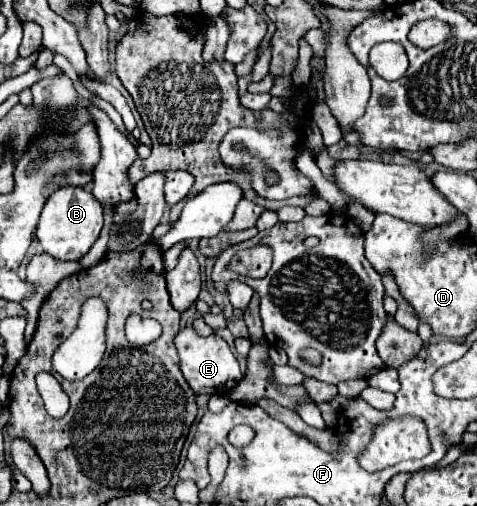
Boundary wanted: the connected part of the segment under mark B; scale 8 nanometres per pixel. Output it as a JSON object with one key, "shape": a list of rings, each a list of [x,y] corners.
{"shape":[[[59,187],[53,191],[41,211],[41,219],[37,225],[37,239],[45,253],[59,261],[79,261],[91,245],[99,239],[103,229],[103,207],[83,187]]]}

